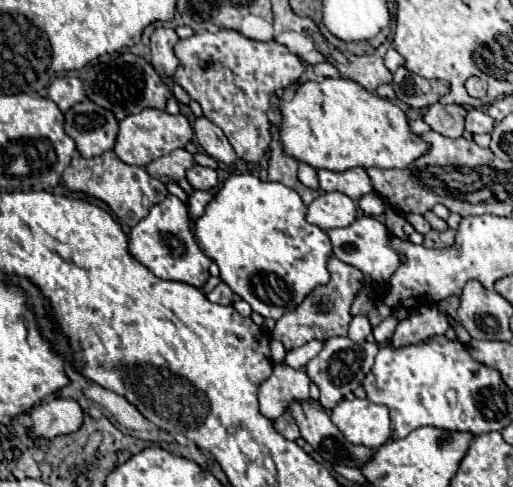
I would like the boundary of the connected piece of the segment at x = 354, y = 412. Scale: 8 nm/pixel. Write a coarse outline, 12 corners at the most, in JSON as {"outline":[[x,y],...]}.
{"outline":[[342,400],[332,422],[350,444],[380,448],[390,412],[370,400]]}

